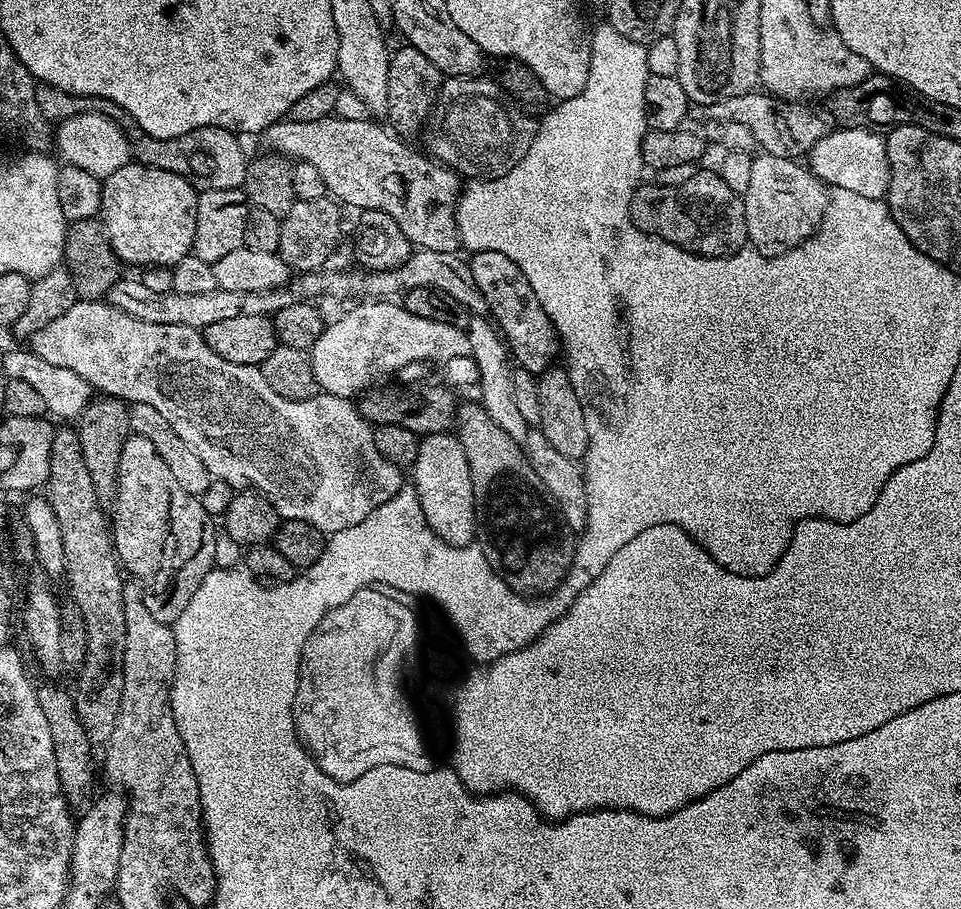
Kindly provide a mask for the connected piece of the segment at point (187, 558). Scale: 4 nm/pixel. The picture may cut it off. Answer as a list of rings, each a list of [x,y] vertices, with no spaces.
[[[128,435],[122,446],[122,458],[118,458],[116,498],[110,505],[112,546],[123,571],[139,584],[146,610],[158,622],[175,625],[182,610],[190,606],[194,590],[202,586],[202,578],[217,563],[216,532],[212,524],[213,517],[202,510],[199,498],[174,482],[174,474],[162,462],[162,454],[154,450],[154,442]]]

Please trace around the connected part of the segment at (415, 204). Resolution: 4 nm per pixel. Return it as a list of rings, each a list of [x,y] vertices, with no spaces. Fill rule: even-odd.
[[[335,114],[314,122],[285,119],[268,127],[262,133],[262,140],[268,147],[265,149],[273,153],[283,153],[296,162],[310,162],[341,205],[390,214],[417,249],[456,252],[461,247],[456,229],[461,177],[435,159],[407,148],[399,135],[381,124],[367,118],[351,120]]]

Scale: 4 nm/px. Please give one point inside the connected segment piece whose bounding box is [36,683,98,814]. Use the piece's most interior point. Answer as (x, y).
(73, 751)

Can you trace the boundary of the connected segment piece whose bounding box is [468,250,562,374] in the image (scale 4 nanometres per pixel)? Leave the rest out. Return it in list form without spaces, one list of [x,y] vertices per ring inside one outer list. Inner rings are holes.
[[[498,250],[471,253],[468,269],[470,274],[474,274],[474,286],[478,286],[478,294],[482,294],[488,307],[487,315],[494,321],[504,343],[507,344],[511,359],[519,367],[525,368],[533,374],[545,372],[548,368],[553,367],[557,363],[556,355],[559,357],[562,352],[560,335],[556,332],[554,322],[550,322],[546,310],[542,310],[542,302],[538,302],[538,294],[534,294],[534,286],[530,286],[530,282],[526,282],[526,274],[522,274],[522,270],[518,270],[518,266],[514,262],[510,262],[510,258],[506,258],[506,254],[502,254]]]

